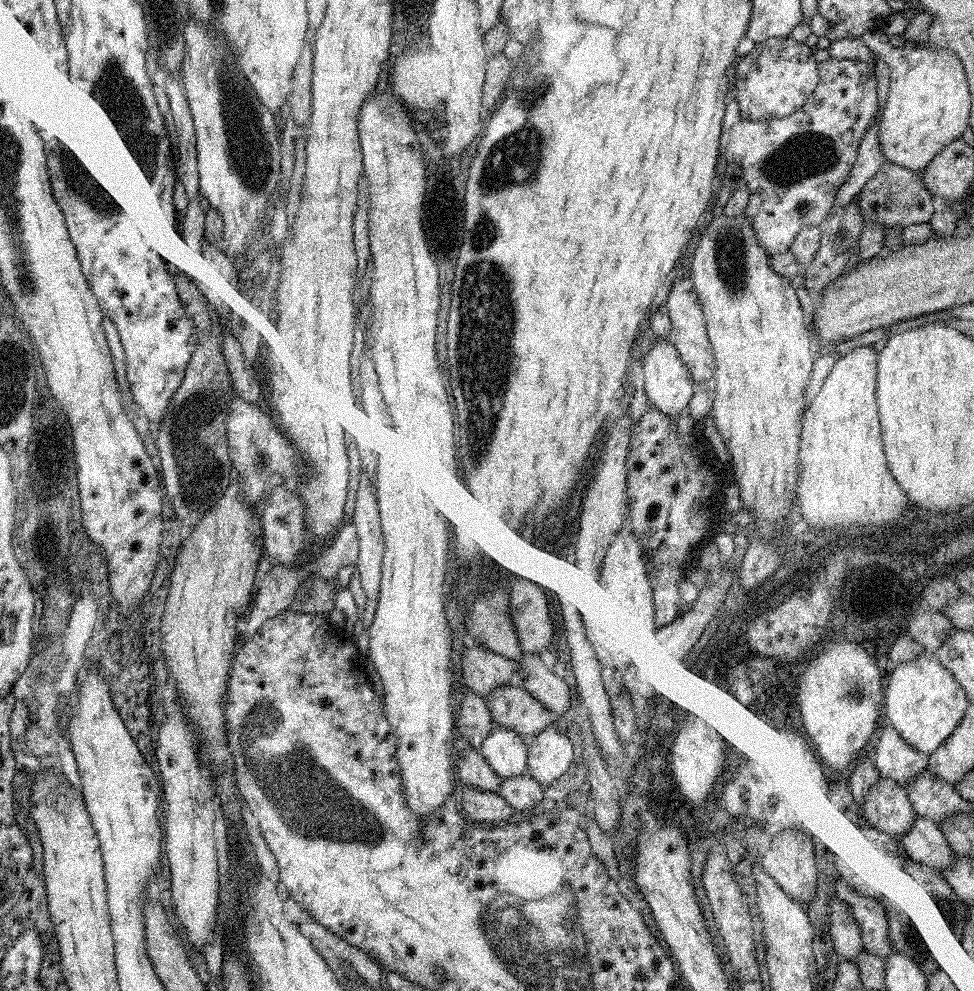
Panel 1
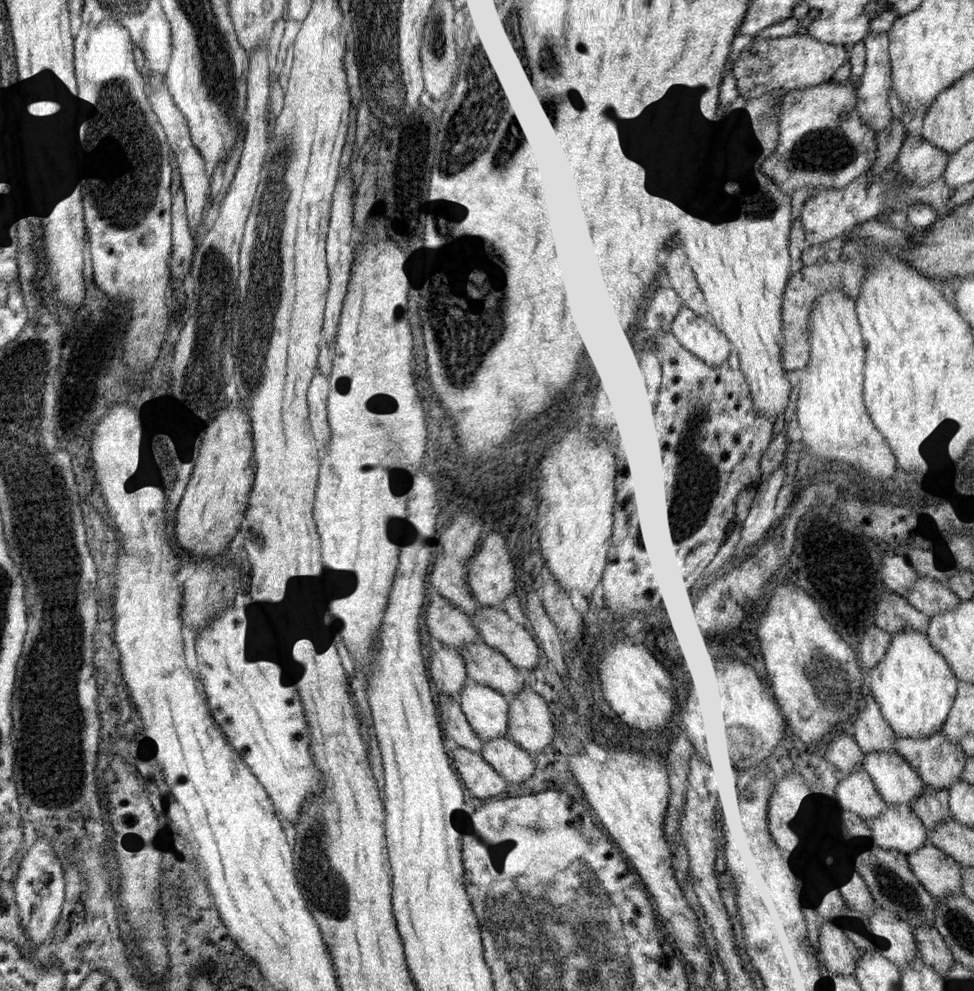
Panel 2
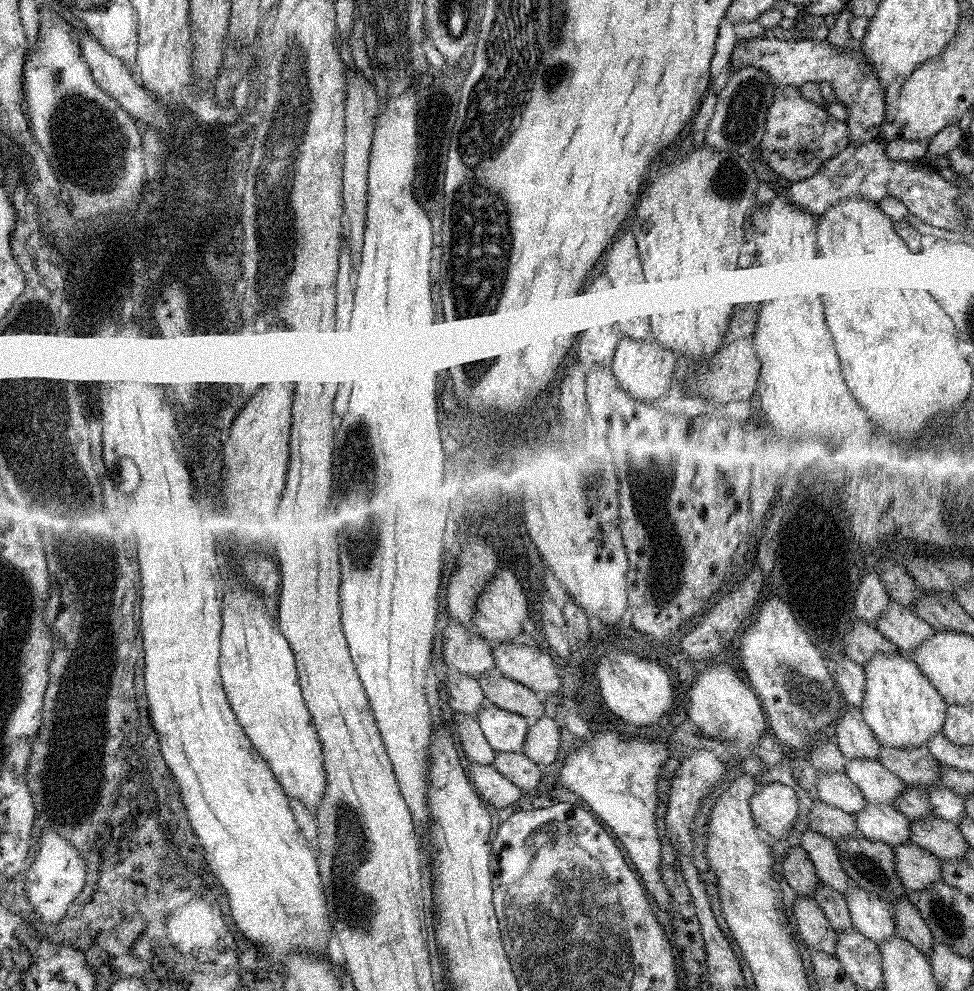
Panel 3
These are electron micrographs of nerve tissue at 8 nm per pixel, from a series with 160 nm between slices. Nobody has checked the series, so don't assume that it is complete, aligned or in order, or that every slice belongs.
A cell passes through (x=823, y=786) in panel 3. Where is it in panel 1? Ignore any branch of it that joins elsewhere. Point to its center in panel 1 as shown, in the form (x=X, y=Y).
(x=887, y=807)

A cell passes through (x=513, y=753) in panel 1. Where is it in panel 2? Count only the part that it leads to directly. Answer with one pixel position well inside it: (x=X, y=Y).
(x=486, y=709)

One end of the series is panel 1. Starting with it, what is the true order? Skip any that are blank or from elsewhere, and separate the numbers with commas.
1, 2, 3

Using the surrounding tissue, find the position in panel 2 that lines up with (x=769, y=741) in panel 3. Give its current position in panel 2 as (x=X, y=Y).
(x=767, y=710)

